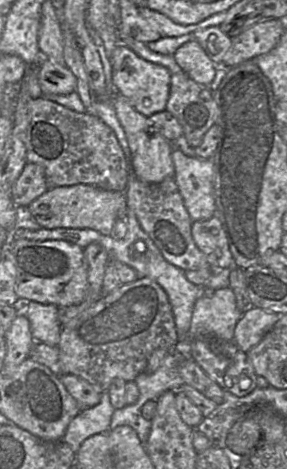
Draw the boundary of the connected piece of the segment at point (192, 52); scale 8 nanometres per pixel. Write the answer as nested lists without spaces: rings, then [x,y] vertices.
[[[195,39],[178,47],[173,57],[183,71],[196,83],[208,86],[213,81],[216,74],[215,63]]]

